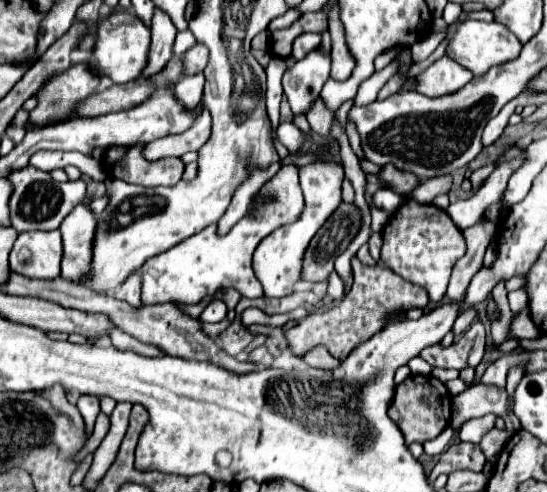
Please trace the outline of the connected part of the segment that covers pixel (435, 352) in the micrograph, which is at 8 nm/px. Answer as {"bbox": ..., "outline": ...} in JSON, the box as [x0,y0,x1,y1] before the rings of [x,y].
{"bbox":[421,320,487,370],"outline":[[[475,320],[469,326],[469,330],[465,330],[461,338],[455,340],[449,348],[443,348],[441,344],[429,346],[421,352],[421,358],[431,366],[439,368],[455,368],[455,370],[463,370],[467,366],[475,368],[483,358],[485,342],[487,342],[485,326],[481,320]]]}

